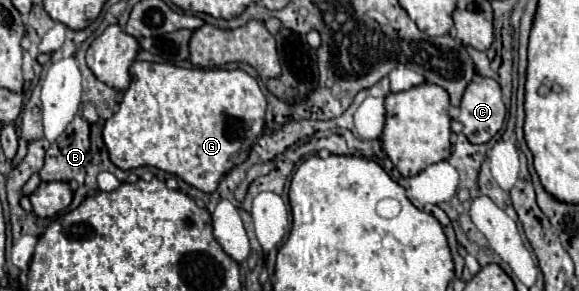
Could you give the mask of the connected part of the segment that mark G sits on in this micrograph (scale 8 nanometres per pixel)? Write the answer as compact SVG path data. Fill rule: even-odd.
M134 62L130 66L130 88L124 92L118 112L104 124L104 142L110 160L122 170L154 166L182 178L186 184L214 192L218 180L230 168L242 164L264 130L266 96L258 82L244 70L182 68L164 62Z

